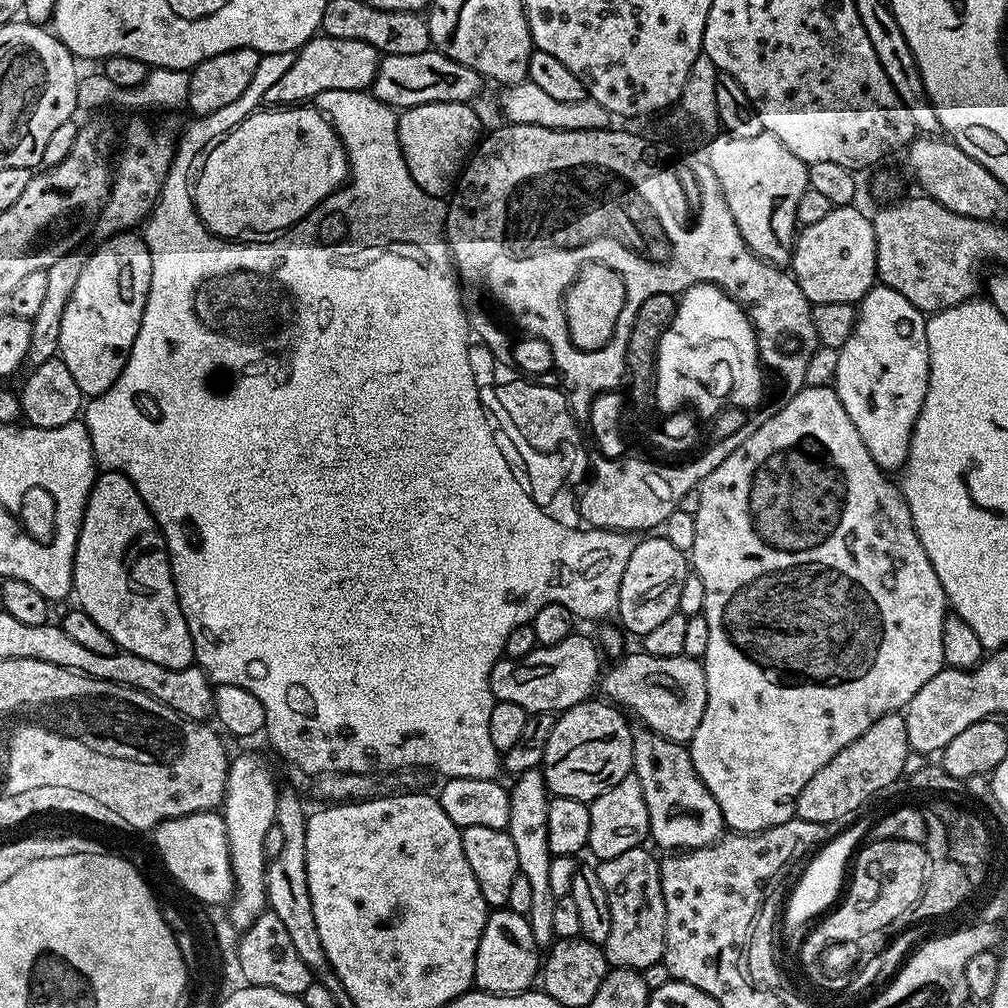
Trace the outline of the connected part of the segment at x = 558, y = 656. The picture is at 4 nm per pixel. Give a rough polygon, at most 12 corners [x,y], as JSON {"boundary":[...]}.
{"boundary":[[591,635],[501,658],[496,700],[559,714],[602,676]]}

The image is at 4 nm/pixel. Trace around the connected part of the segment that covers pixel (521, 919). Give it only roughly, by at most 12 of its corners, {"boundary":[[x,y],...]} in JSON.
{"boundary":[[493,911],[475,987],[513,996],[537,983],[542,949],[527,915]]}

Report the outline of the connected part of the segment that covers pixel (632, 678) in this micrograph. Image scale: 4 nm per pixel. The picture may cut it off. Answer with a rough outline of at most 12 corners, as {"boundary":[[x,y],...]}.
{"boundary":[[642,650],[603,695],[662,738],[691,741],[708,705],[703,663]]}

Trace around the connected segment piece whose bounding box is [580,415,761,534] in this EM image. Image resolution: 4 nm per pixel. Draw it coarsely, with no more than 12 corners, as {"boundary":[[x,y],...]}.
{"boundary":[[754,430],[705,447],[692,468],[600,464],[580,519],[648,534]]}

